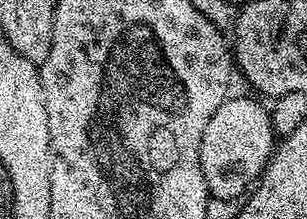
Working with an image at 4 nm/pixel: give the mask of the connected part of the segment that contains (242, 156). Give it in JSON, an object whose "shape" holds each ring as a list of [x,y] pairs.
{"shape":[[[228,96],[221,104],[221,108],[217,108],[217,112],[213,112],[209,124],[205,124],[205,132],[201,136],[201,172],[205,172],[207,193],[211,198],[217,200],[242,199],[262,178],[267,161],[275,153],[277,135],[274,128],[271,127],[271,115],[268,107],[254,102],[254,100],[259,101],[254,97],[251,98]]]}

